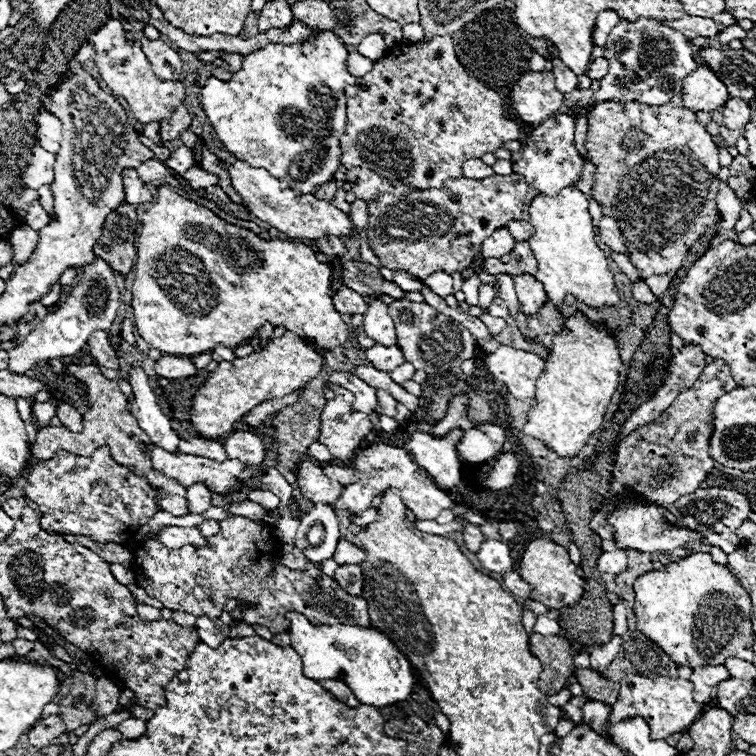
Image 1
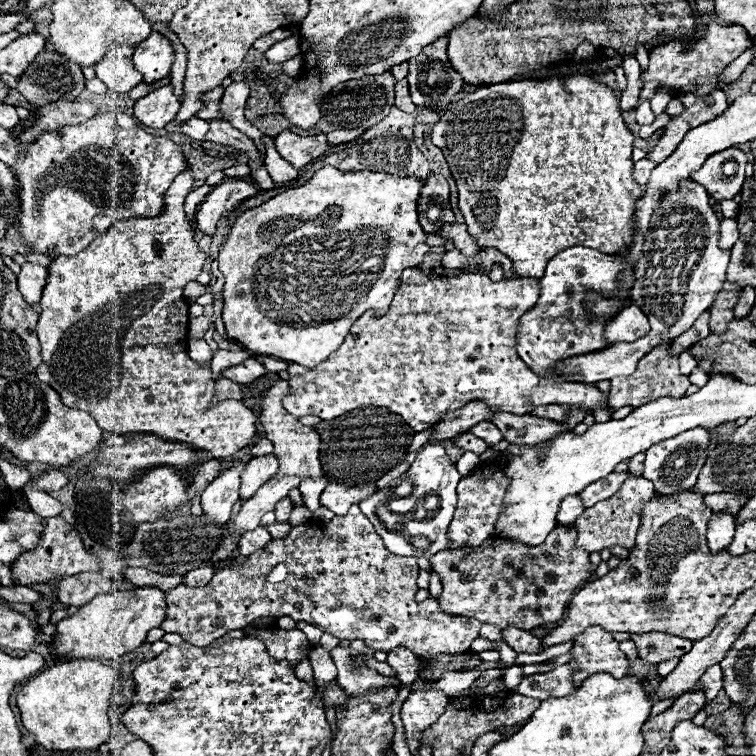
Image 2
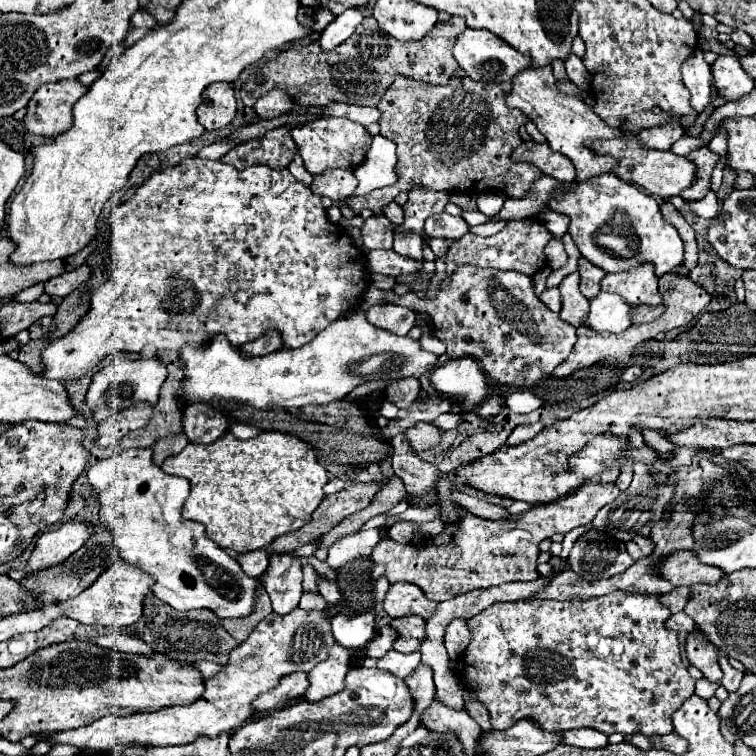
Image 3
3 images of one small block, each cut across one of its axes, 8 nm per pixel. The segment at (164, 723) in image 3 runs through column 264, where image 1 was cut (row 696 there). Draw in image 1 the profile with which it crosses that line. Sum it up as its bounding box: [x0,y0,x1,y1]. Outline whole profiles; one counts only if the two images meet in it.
[606,676,702,740]

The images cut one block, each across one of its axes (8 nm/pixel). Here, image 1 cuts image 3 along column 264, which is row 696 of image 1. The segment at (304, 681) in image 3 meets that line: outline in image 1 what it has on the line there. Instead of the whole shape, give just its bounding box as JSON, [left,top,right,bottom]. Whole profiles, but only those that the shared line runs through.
[688,666,728,704]

